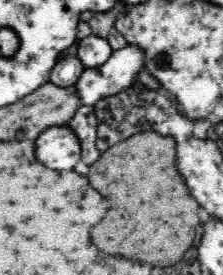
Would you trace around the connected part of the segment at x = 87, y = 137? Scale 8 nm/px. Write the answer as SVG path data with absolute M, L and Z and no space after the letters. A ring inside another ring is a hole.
M81 105L77 114L71 118L68 123L75 129L75 133L81 139L81 148L83 148L83 156L81 160L85 164L93 164L99 160L101 150L97 148L97 117L95 116L94 105Z

